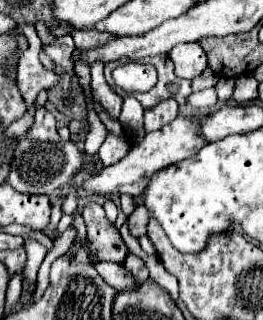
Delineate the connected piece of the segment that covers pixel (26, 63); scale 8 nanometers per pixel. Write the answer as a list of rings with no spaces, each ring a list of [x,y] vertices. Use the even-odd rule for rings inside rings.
[[[32,25],[18,27],[28,37],[28,49],[21,55],[17,69],[17,85],[24,97],[27,109],[34,103],[36,95],[46,87],[56,87],[60,83],[60,77],[48,69],[42,67],[39,61],[39,53],[42,41],[36,35],[36,29]]]

